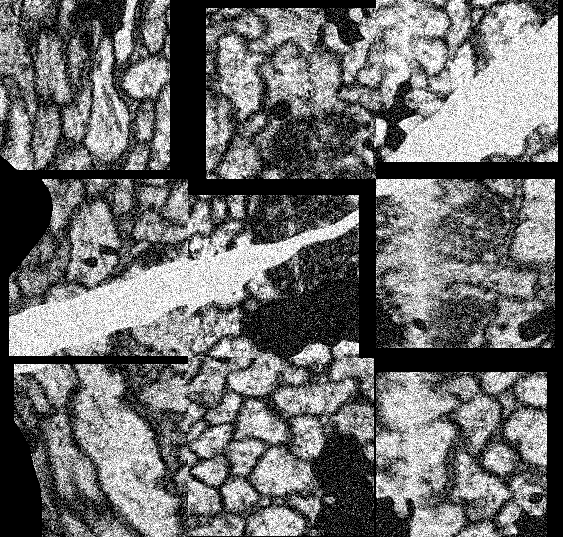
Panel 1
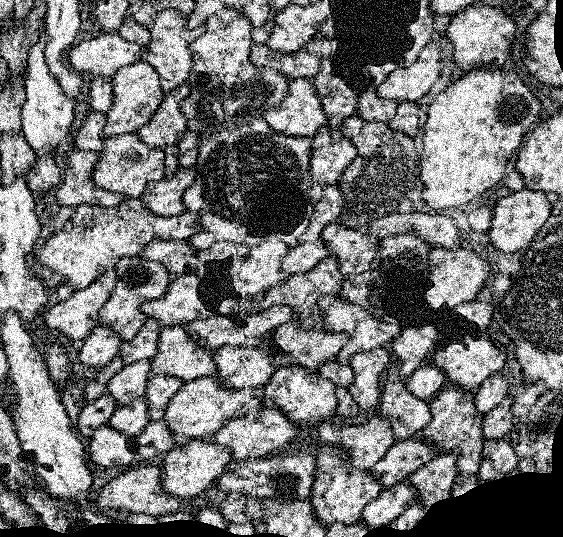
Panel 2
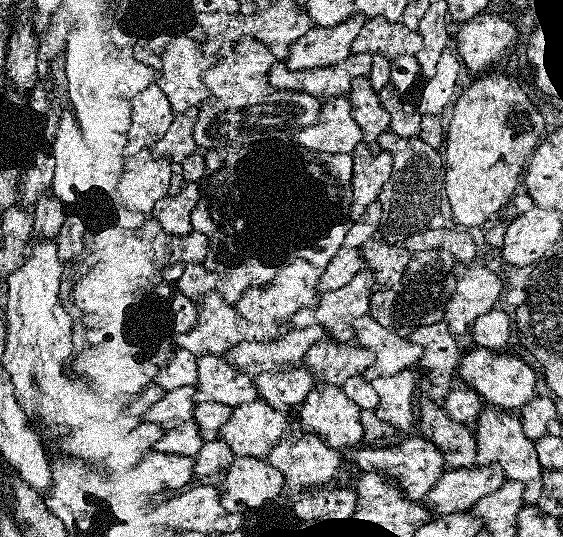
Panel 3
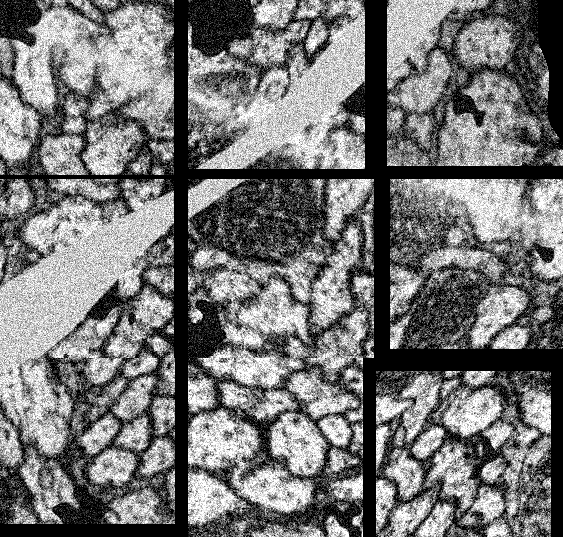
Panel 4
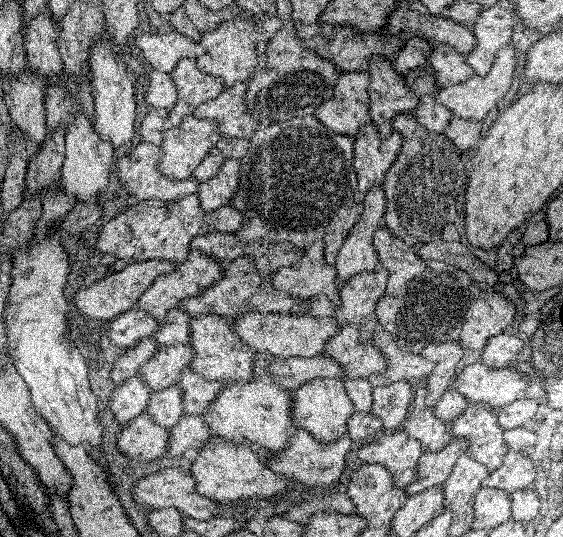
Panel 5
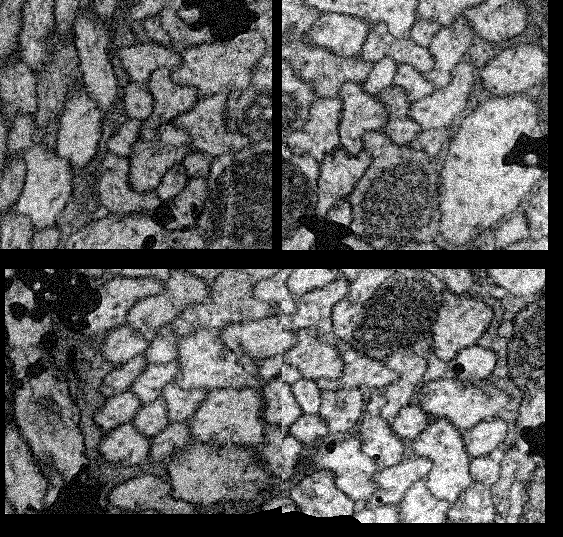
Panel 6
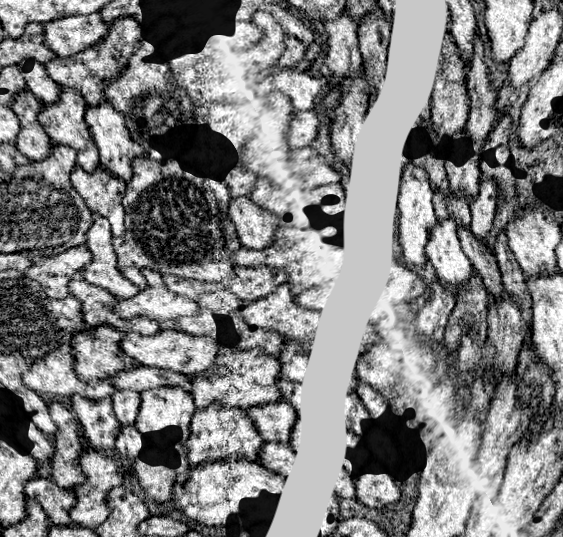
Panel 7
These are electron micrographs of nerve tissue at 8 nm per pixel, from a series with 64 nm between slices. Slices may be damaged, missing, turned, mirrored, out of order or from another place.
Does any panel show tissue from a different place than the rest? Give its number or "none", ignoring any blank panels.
none

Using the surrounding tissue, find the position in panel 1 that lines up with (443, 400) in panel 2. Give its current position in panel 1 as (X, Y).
(524, 475)

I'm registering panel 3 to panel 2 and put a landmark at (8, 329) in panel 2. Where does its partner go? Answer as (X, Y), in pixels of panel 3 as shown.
(26, 382)

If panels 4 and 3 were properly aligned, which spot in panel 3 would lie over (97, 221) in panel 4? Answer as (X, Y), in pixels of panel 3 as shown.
(145, 250)

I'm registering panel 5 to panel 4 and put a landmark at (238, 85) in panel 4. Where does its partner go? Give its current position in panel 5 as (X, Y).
(308, 88)

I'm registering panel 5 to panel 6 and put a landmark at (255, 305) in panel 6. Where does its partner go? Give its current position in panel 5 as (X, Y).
(284, 292)

